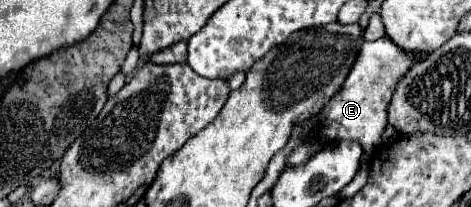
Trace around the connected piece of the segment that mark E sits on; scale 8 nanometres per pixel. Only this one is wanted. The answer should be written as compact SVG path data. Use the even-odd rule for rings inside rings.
M389 37L365 41L351 73L345 79L343 89L317 115L319 139L325 143L353 139L361 143L367 155L373 155L373 151L381 145L381 135L389 123L389 99L393 97L401 75L405 75L405 71L409 71L409 67L415 63L417 61L413 55L405 55L405 51L401 51L401 47L397 47L397 43L393 43Z

